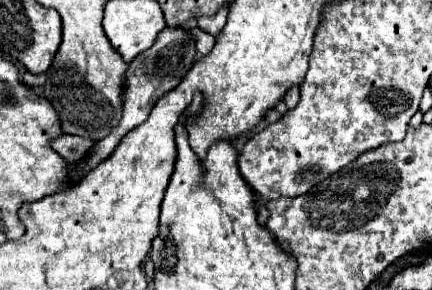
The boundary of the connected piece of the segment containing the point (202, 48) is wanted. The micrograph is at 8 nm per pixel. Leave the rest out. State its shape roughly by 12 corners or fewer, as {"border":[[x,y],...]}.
{"border":[[198,32],[196,52],[208,54],[214,48],[214,38]]}

